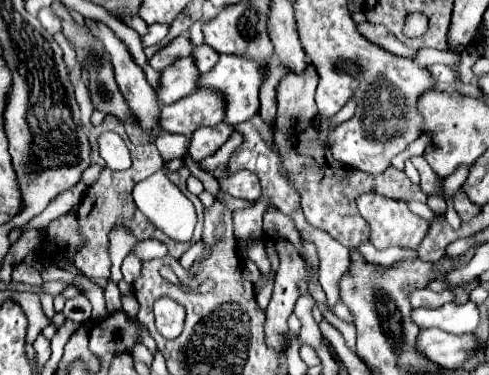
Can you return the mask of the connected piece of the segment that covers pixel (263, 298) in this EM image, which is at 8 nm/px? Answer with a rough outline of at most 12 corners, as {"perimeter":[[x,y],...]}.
{"perimeter":[[274,273],[267,277],[267,285],[259,291],[256,300],[265,310],[272,296]]}

